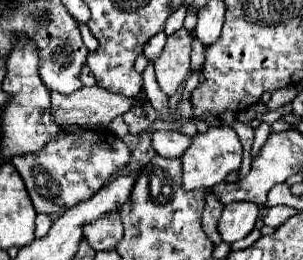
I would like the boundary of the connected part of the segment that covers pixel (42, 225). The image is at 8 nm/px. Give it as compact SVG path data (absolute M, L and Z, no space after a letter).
M38 214L38 218L36 218L36 232L34 232L34 236L36 236L36 238L46 236L46 234L48 234L48 230L50 230L50 226L52 226L52 220L50 220L46 214Z

